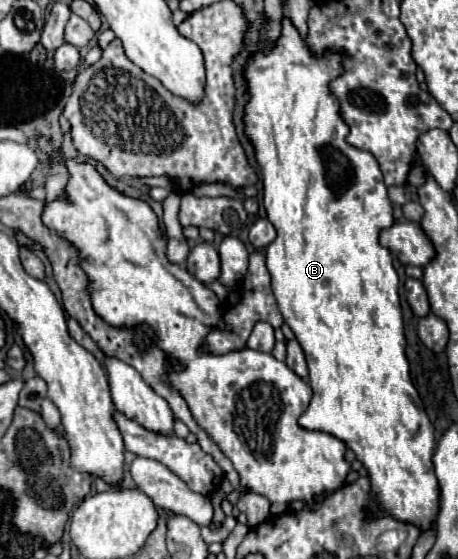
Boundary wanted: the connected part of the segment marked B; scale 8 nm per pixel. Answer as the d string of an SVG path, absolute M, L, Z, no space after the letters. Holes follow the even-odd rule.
M283 20L283 34L277 46L251 56L245 68L251 92L251 100L245 108L245 132L255 146L255 156L263 172L267 218L277 230L277 238L265 252L267 268L279 310L301 344L309 366L313 398L309 408L301 414L299 426L327 432L355 452L371 482L369 496L375 506L369 506L367 512L375 518L391 516L425 532L439 514L439 484L431 462L435 436L419 392L411 382L405 356L399 276L393 268L391 252L379 244L379 232L393 224L391 200L377 160L369 152L345 142L349 128L339 114L339 102L329 90L329 80L341 72L341 56L327 52L323 60L315 60L289 20ZM327 150L337 150L349 160L345 178L335 180L329 174L329 166L333 164L329 162Z

